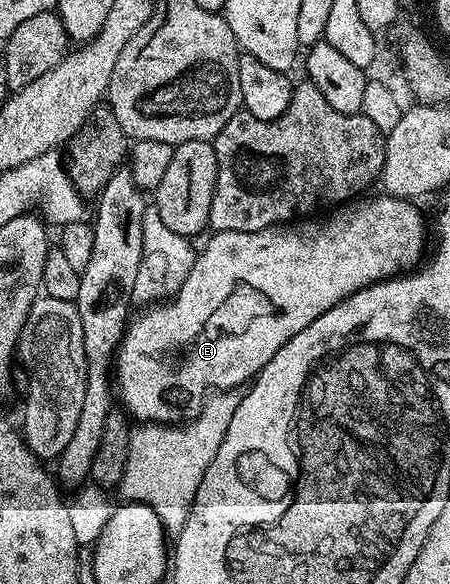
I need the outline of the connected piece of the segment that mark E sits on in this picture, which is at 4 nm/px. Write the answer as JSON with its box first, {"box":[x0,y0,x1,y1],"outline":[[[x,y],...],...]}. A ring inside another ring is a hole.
{"box":[115,193,426,424],"outline":[[[377,193],[374,199],[365,198],[369,197],[361,197],[356,201],[346,201],[340,204],[336,209],[330,210],[333,212],[326,219],[313,217],[308,221],[293,221],[288,225],[278,225],[262,231],[248,231],[247,233],[218,231],[210,234],[209,244],[202,251],[200,248],[199,254],[193,260],[191,273],[187,273],[187,281],[183,281],[183,285],[177,290],[176,295],[168,301],[158,301],[146,306],[142,310],[145,312],[142,315],[134,314],[126,326],[125,335],[117,346],[115,356],[115,391],[120,402],[121,399],[125,402],[124,410],[134,420],[137,418],[137,421],[142,424],[184,424],[200,413],[205,405],[205,400],[209,398],[211,393],[225,393],[230,389],[237,389],[233,387],[239,386],[240,383],[246,382],[245,384],[248,384],[256,379],[257,374],[267,365],[267,361],[271,361],[271,357],[275,357],[275,353],[279,353],[279,349],[283,349],[283,345],[287,345],[287,341],[291,337],[295,337],[295,333],[307,329],[307,325],[311,325],[311,321],[323,317],[323,313],[327,313],[327,309],[331,309],[347,297],[359,293],[359,289],[370,287],[373,283],[381,283],[385,279],[393,278],[394,275],[414,270],[426,254],[425,219],[421,216],[420,209],[417,208],[418,204],[408,199],[396,199],[394,195],[384,193]]]}

